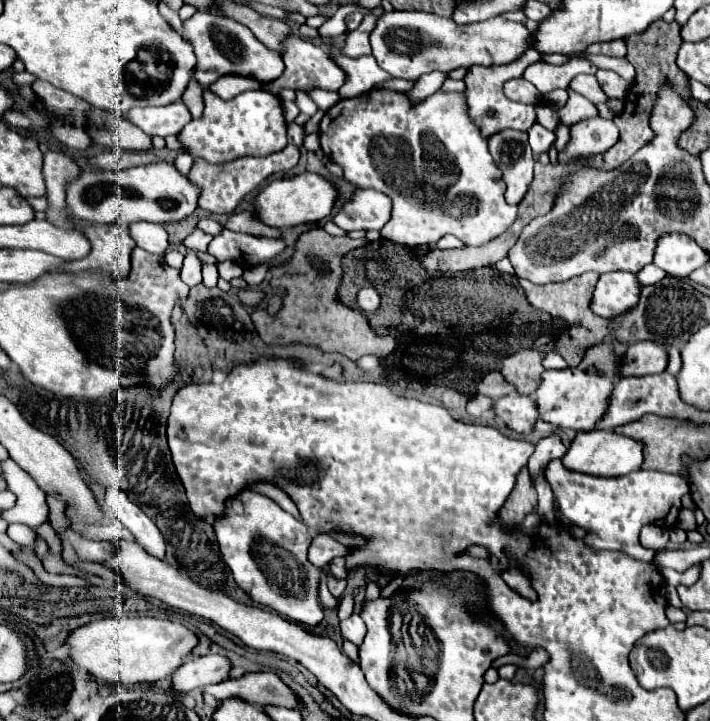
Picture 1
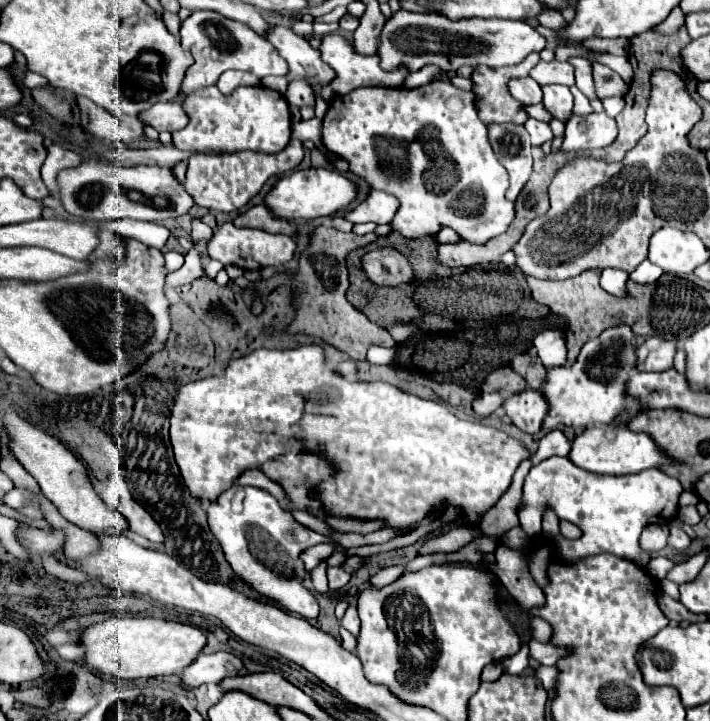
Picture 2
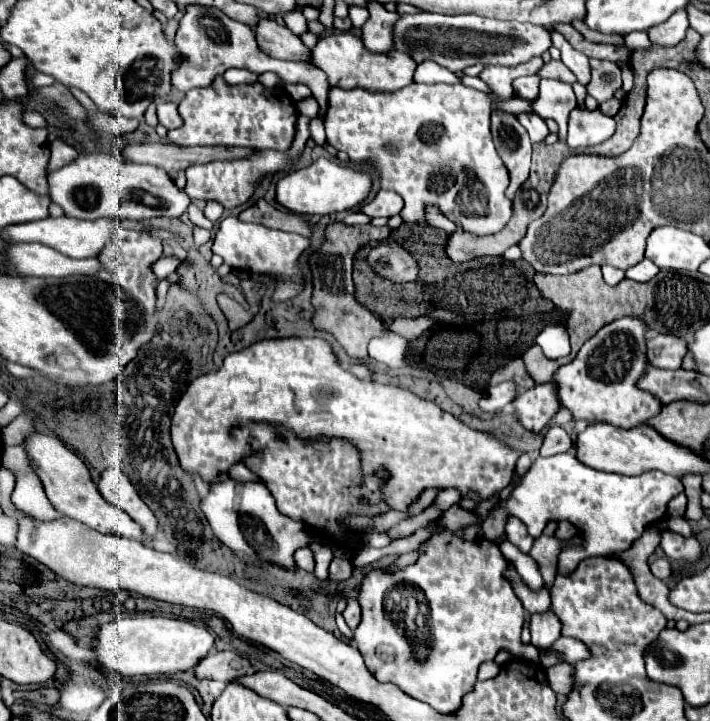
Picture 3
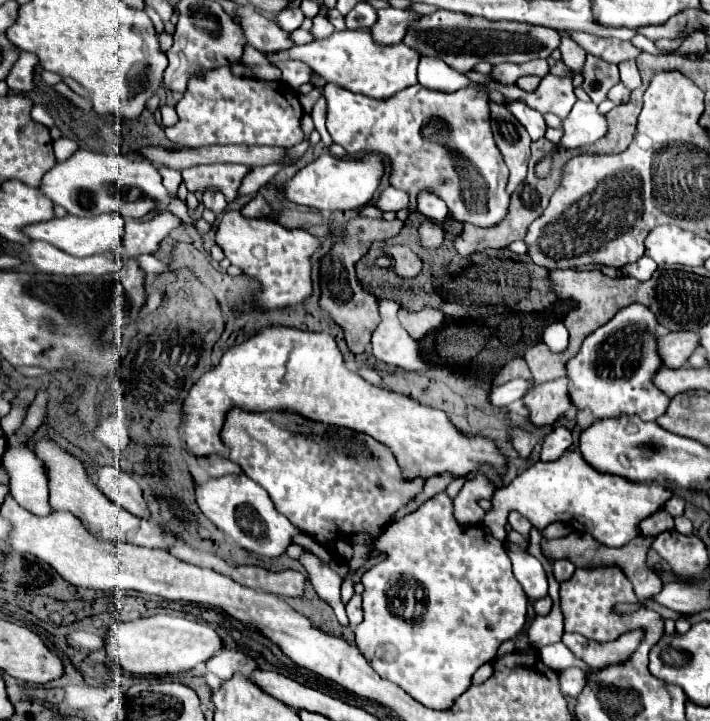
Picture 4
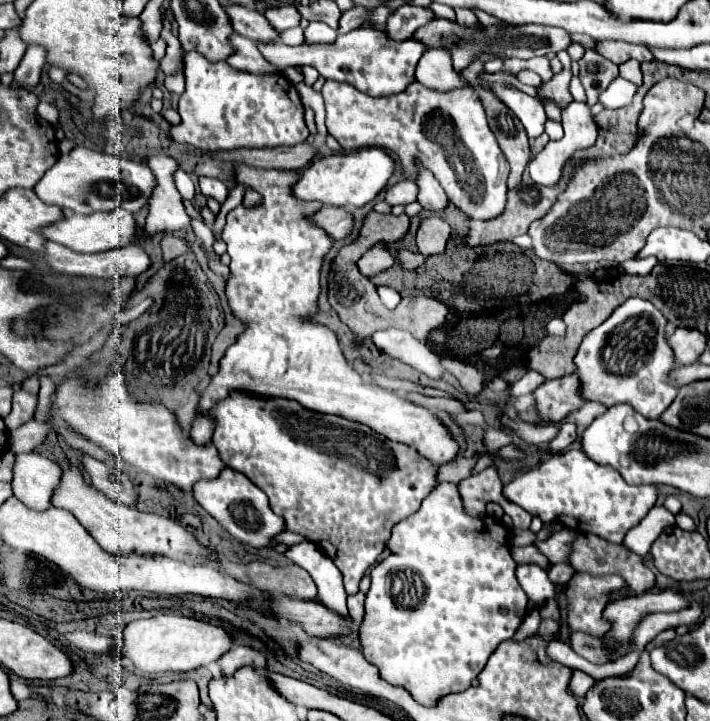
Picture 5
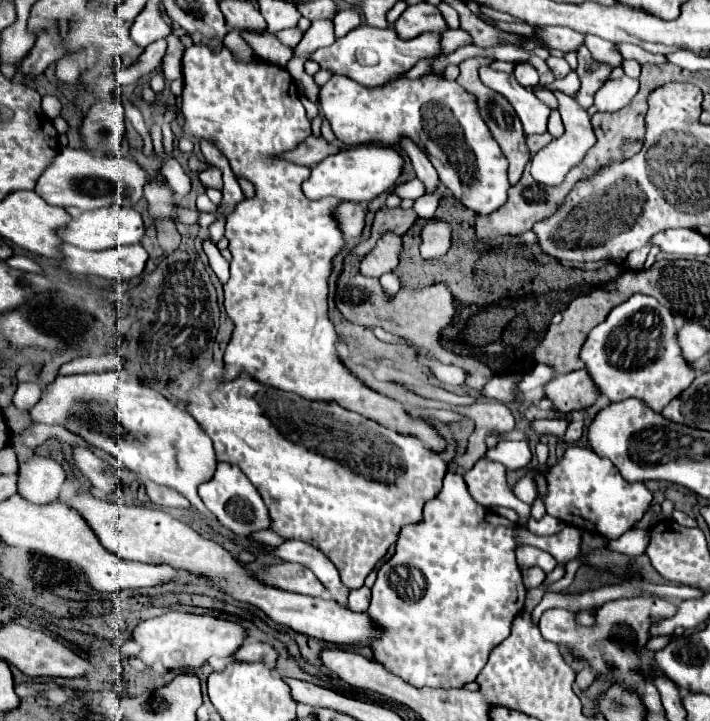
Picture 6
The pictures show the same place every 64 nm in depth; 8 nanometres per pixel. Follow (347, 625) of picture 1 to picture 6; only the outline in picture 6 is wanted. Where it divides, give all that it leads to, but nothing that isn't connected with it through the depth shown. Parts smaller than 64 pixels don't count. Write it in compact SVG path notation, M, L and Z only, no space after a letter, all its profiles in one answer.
M368 586L350 590L348 606L350 606L354 612L364 612L364 610L368 608L368 604L370 604L370 588L368 588Z

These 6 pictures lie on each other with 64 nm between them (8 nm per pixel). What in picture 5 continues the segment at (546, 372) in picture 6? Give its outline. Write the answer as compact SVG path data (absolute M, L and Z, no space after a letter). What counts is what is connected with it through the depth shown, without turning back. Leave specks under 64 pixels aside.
M528 370L518 382L514 382L512 386L508 386L506 394L512 394L512 396L518 396L518 394L528 394L528 392L534 392L546 378L540 376L540 372L536 370Z

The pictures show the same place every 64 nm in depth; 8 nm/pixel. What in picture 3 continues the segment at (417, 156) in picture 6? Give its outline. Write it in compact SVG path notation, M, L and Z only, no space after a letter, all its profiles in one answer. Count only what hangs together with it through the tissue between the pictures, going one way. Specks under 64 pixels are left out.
M428 204L428 208L424 210L426 212L426 216L428 216L428 224L432 224L432 226L436 226L436 228L442 228L444 232L448 232L448 234L454 234L458 228L440 212L440 208L436 208L434 204Z

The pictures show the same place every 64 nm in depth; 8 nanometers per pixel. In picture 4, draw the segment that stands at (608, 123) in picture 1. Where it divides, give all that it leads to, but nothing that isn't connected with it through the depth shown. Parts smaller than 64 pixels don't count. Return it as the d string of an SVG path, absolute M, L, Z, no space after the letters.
M576 102L562 126L564 126L564 136L556 144L556 148L566 148L566 150L590 146L598 142L608 130L606 118L596 110L596 104L592 102Z

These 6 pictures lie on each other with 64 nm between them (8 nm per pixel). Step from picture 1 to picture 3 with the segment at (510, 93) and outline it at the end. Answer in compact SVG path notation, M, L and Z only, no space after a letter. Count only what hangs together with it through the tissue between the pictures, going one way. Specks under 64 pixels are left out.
M526 76L526 78L516 78L514 80L514 90L524 98L524 100L534 100L538 96L538 76Z

